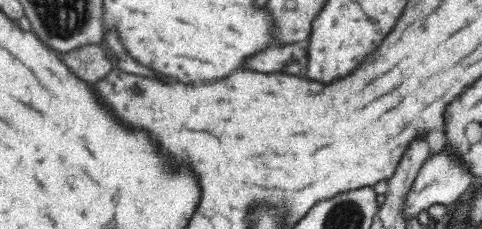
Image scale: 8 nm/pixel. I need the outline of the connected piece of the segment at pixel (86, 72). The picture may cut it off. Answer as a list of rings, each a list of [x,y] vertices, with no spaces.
[[[88,44],[72,51],[59,52],[59,56],[80,79],[92,83],[104,79],[116,69],[112,67],[104,49],[98,44]]]

